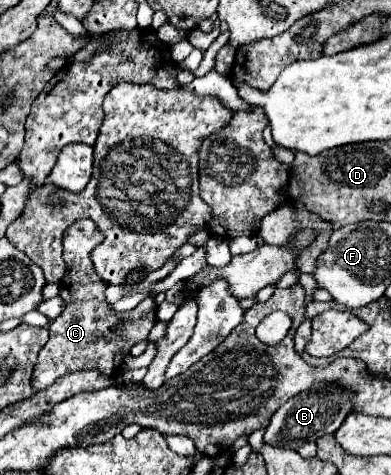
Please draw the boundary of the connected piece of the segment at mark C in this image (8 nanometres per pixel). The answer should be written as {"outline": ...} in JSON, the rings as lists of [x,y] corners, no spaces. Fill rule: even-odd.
{"outline":[[[80,219],[72,223],[64,233],[64,261],[68,265],[68,277],[64,277],[64,281],[60,283],[60,297],[64,299],[66,307],[62,315],[54,319],[48,327],[50,339],[40,351],[40,357],[32,375],[32,387],[36,391],[50,387],[56,379],[72,371],[98,369],[104,377],[110,377],[122,367],[122,361],[128,349],[134,343],[146,339],[152,325],[156,323],[154,297],[144,299],[136,309],[128,313],[116,313],[110,309],[110,305],[104,299],[106,285],[96,275],[94,263],[90,257],[90,253],[94,251],[94,247],[100,245],[100,241],[104,241],[104,235],[96,227],[96,223],[92,223],[90,219]],[[120,319],[126,319],[126,321],[124,321],[122,333],[116,335],[110,331],[110,327],[118,323]]]}

